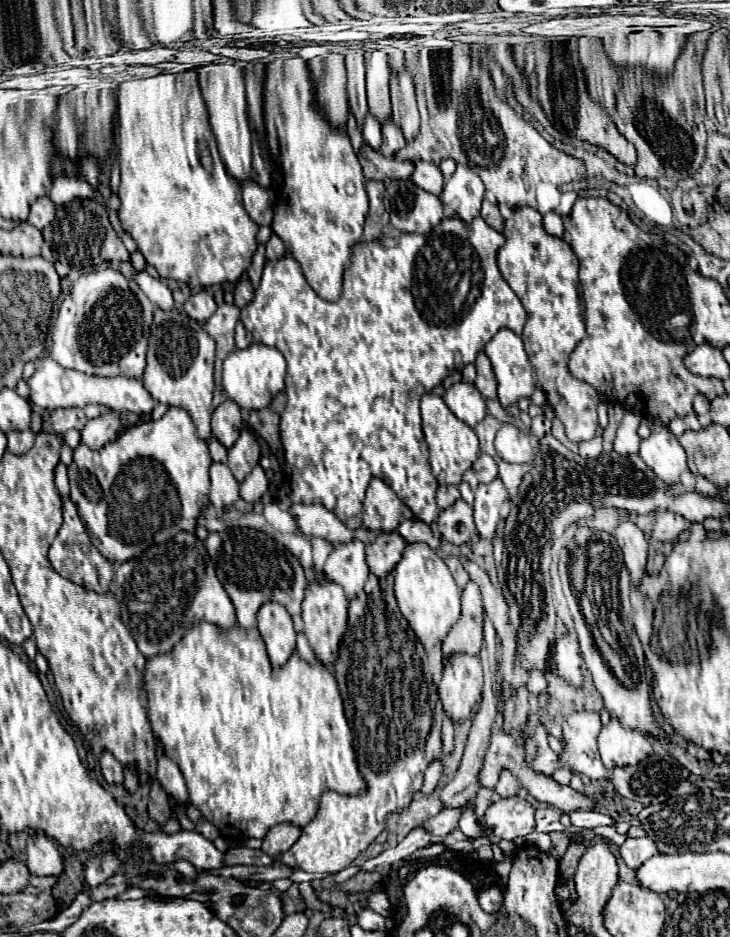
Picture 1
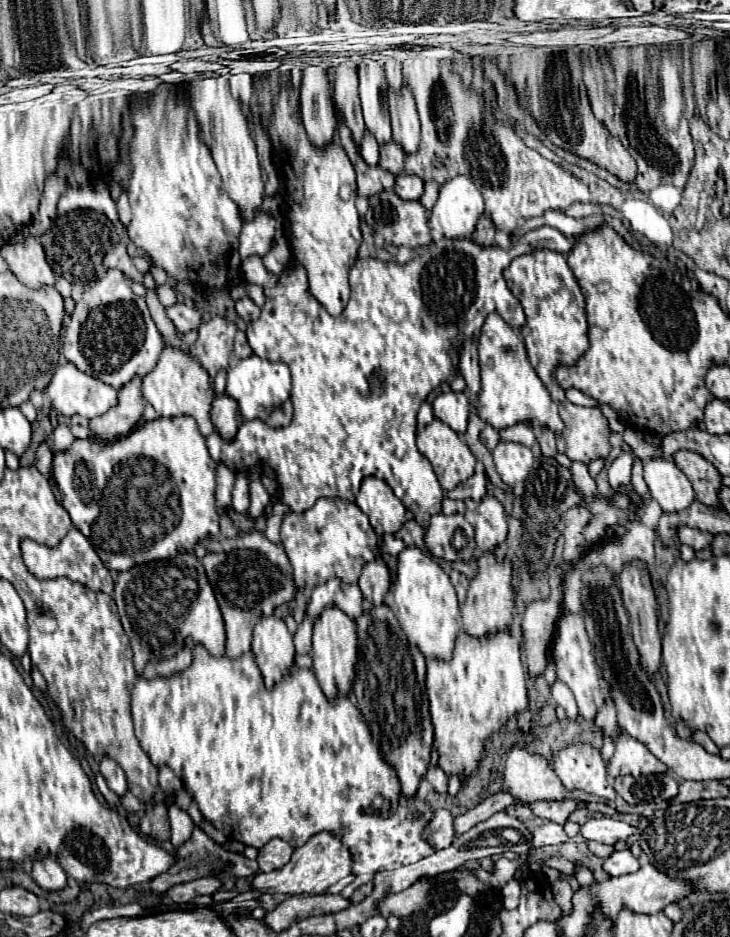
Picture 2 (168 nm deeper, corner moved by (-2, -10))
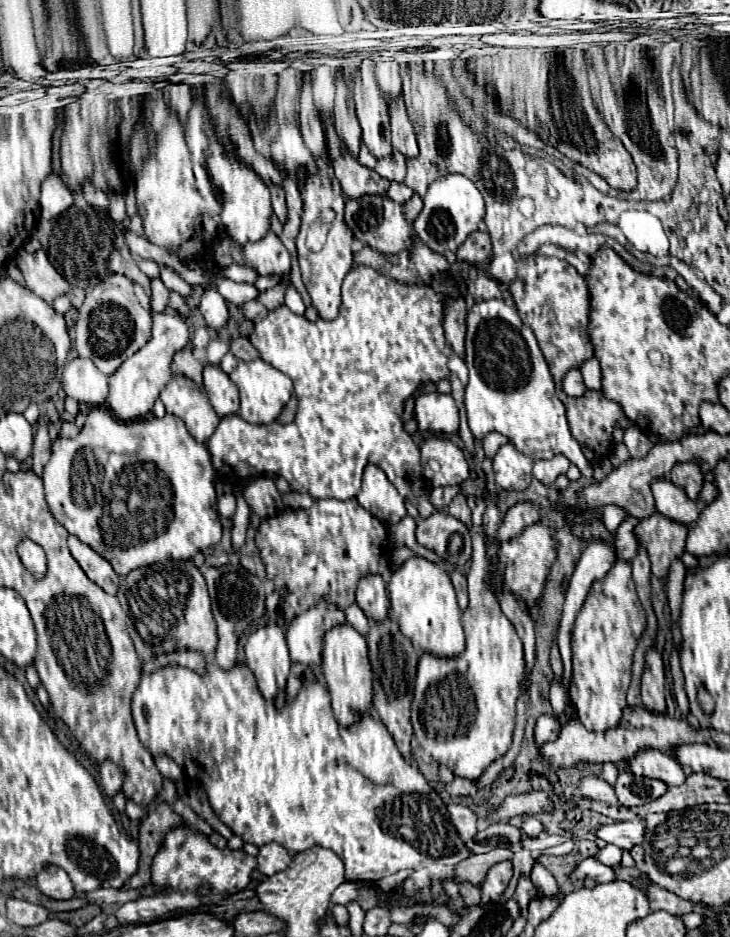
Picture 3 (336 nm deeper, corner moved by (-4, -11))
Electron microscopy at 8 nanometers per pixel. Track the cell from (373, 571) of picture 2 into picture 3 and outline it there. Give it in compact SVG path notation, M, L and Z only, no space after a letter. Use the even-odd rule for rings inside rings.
M367 574L357 586L357 604L371 620L385 620L389 614L387 584L379 574Z

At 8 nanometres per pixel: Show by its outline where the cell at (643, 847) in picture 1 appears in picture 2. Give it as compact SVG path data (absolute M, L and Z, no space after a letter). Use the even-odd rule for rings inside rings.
M629 849L625 851L615 851L609 859L603 861L603 871L611 877L621 877L627 873L635 873L639 869L639 861L631 855Z

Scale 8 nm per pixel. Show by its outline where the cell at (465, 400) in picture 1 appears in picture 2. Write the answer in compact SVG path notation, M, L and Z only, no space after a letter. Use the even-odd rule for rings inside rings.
M441 393L433 401L435 419L443 421L457 433L465 433L467 417L469 417L469 401L465 393Z

